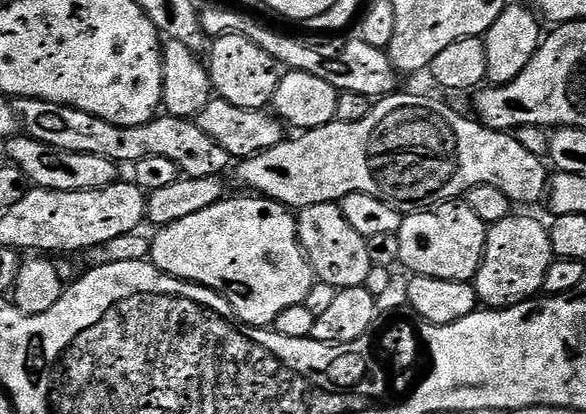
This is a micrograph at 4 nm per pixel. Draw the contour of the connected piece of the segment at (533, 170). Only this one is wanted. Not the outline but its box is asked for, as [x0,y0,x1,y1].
[236,93,551,209]

